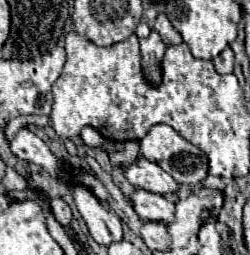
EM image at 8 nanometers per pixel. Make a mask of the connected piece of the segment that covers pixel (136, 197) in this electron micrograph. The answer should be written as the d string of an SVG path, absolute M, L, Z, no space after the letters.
M135 189L127 197L127 201L131 201L135 213L145 221L161 221L161 223L173 221L175 205L169 203L163 195L157 195L145 189Z

